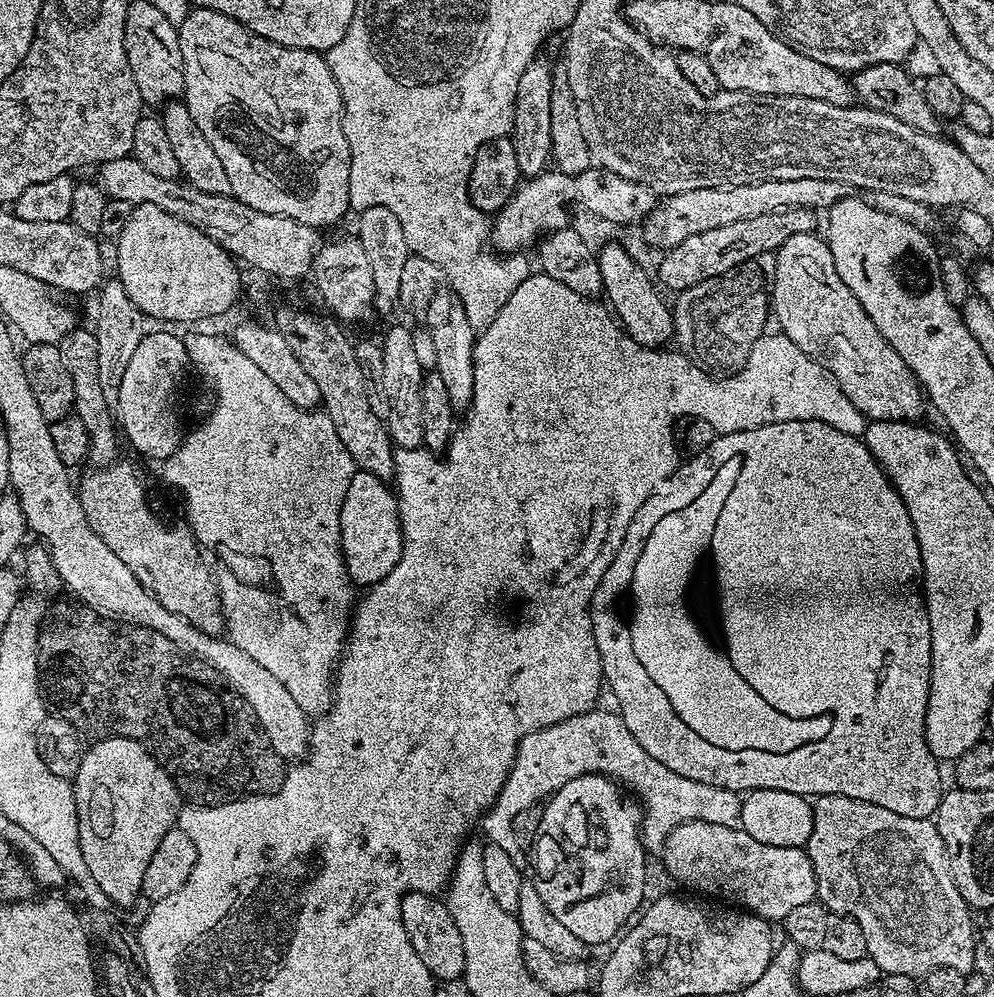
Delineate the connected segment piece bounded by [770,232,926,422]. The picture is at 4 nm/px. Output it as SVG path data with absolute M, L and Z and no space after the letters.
M816 232L794 234L782 242L782 246L774 253L776 265L770 272L770 312L780 323L779 331L798 350L806 353L811 360L821 364L824 371L835 380L836 385L854 402L854 406L869 421L873 420L910 420L919 421L926 409L924 389L919 380L902 362L898 350L878 334L878 326L870 322L870 314L862 310L862 302L850 294L850 286L838 278L838 266L834 266L834 254L830 254L830 246L823 235Z

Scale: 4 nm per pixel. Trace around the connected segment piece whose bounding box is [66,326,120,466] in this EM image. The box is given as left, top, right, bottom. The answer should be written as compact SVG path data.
M77 327L76 331L66 341L66 355L72 365L72 377L76 390L75 415L86 422L86 426L92 430L92 454L91 463L96 466L107 466L117 459L116 451L120 444L116 441L118 436L118 420L114 415L114 408L108 405L109 389L106 387L105 377L102 375L100 360L99 340L95 331Z

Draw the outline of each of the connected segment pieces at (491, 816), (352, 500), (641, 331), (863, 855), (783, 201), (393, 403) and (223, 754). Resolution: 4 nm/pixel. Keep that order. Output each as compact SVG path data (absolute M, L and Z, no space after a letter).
M597 706L586 714L578 714L554 726L526 734L498 798L483 818L482 829L488 835L487 843L498 846L515 864L523 865L526 852L516 844L512 829L514 817L522 810L530 810L530 806L547 801L549 796L562 790L566 782L593 774L619 782L629 793L636 792L642 809L645 849L663 849L664 839L678 825L686 822L701 820L718 826L740 827L742 806L737 793L718 786L706 786L706 782L694 782L690 778L682 778L682 774L674 774L674 770L666 770L658 758L650 758L650 754L638 746L638 738L626 730L626 722L619 711L611 711Z
M357 470L352 476L350 486L346 490L346 498L340 511L340 537L344 550L344 565L348 567L348 573L353 585L371 586L377 584L394 566L398 566L402 546L404 545L404 535L400 525L400 502L391 487L383 480L369 472Z
M608 244L604 249L599 249L598 266L602 270L603 295L608 296L607 303L628 336L643 348L667 345L667 340L671 341L674 336L672 309L669 301L660 297L661 289L657 281L653 277L652 281L647 270L620 244Z
M842 794L815 797L813 830L806 845L816 879L816 900L837 916L849 916L862 926L867 956L884 974L906 974L918 978L932 968L949 968L965 974L974 968L978 932L972 929L973 909L958 894L950 874L946 846L931 819L902 818L894 810L874 806Z
M794 178L793 180L756 180L753 184L727 184L717 188L686 190L663 201L664 205L653 207L643 221L644 236L652 244L664 244L665 249L678 246L690 238L690 234L702 234L706 230L715 230L717 226L726 226L738 222L741 218L754 218L754 214L770 214L770 210L782 210L786 206L806 206L813 210L827 210L834 202L848 194L848 187L836 179Z
M396 324L380 344L384 380L390 394L390 414L386 421L388 433L392 435L392 442L396 448L422 448L424 435L422 434L422 382L426 372L418 364L416 351L413 349L414 334L411 327Z
M71 602L72 604L56 604L47 609L44 621L40 627L38 638L38 660L40 662L40 683L47 699L57 704L59 715L63 716L75 726L85 737L93 741L109 740L110 738L130 738L141 744L158 763L172 777L176 787L179 788L181 797L196 806L211 806L213 804L229 804L232 800L242 800L245 796L267 796L276 792L282 786L286 775L286 762L270 746L270 738L262 730L258 722L258 714L237 692L230 687L221 672L214 666L202 662L197 656L182 651L170 638L158 634L158 630L143 628L137 624L126 624L107 614L95 612L86 604Z

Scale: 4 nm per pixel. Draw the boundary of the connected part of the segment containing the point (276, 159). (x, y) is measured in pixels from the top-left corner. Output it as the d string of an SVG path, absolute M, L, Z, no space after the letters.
M193 7L188 17L178 25L180 29L180 45L182 46L182 62L184 63L184 94L182 103L194 114L198 126L202 126L202 134L210 141L210 146L222 158L222 166L226 166L226 174L230 177L232 195L246 202L259 212L266 214L282 214L286 218L294 218L306 226L317 230L325 230L331 224L336 224L344 215L349 215L350 209L350 146L344 129L344 103L338 90L338 82L334 82L334 74L330 70L327 59L319 52L282 46L278 42L270 42L258 34L254 34L242 22L232 16L222 14L218 10Z

